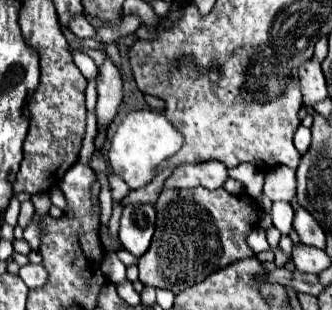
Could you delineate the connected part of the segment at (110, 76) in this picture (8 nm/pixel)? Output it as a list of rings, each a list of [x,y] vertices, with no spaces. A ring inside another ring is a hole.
[[[107,56],[103,66],[97,74],[97,124],[107,124],[115,118],[117,108],[123,100],[123,88],[121,88],[121,72],[113,64],[113,60]]]

